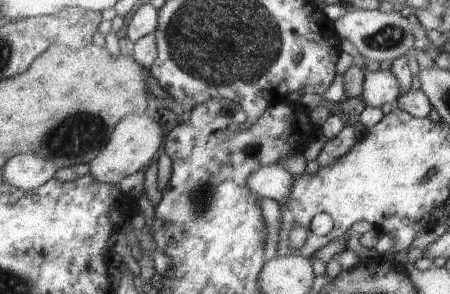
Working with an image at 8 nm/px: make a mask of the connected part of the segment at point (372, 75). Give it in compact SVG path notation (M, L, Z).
M392 70L388 71L368 71L365 82L365 89L361 99L366 106L380 107L384 104L396 106L402 96L402 86L400 78Z

